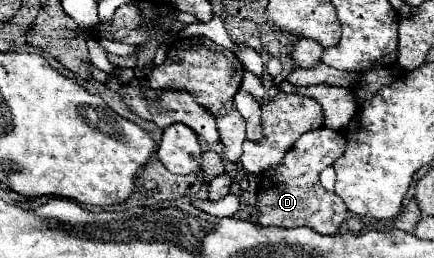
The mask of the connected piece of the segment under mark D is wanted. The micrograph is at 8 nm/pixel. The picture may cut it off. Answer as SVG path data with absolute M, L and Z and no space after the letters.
M321 127L309 131L297 139L297 143L287 151L281 165L265 169L259 179L259 193L255 205L255 217L263 227L311 227L321 235L333 235L339 231L343 219L347 217L347 207L334 192L327 191L320 183L321 171L343 153L347 141L339 131Z

